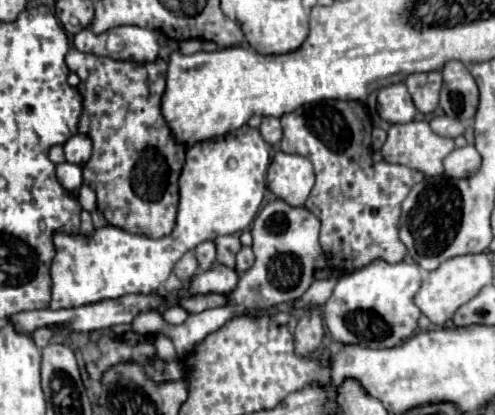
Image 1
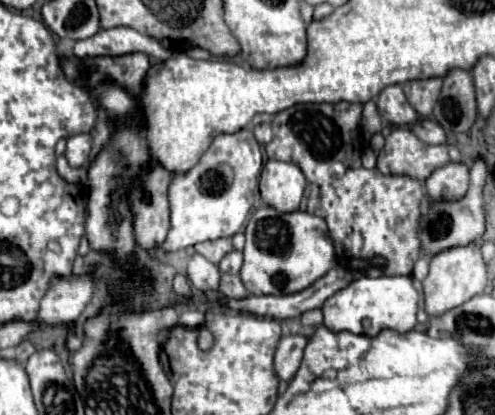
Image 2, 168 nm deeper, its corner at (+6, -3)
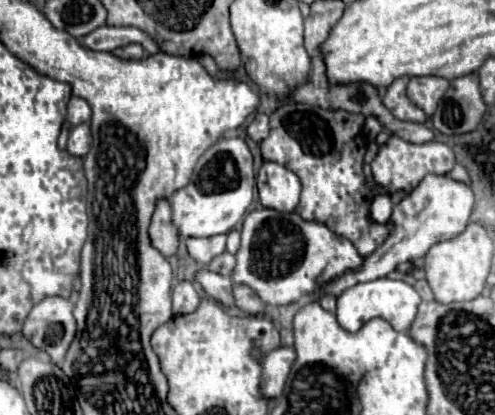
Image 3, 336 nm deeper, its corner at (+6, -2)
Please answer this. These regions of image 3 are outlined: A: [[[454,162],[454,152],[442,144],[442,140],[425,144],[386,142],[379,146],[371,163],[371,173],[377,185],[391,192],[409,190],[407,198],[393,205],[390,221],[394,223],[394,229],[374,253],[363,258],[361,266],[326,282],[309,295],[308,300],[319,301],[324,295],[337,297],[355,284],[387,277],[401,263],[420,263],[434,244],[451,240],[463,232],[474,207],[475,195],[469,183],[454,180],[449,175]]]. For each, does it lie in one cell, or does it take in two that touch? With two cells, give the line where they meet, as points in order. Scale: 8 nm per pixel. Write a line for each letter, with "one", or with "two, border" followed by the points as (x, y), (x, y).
A: two, border (448, 175), (428, 173), (409, 191)

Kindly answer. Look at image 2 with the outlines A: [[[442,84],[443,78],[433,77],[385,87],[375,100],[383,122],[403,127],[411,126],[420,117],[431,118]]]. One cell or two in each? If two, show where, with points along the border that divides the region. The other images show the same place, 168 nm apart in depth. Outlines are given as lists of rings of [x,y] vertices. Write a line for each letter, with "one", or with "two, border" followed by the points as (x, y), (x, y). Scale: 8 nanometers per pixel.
A: two, border (402, 85), (407, 102), (419, 117)

